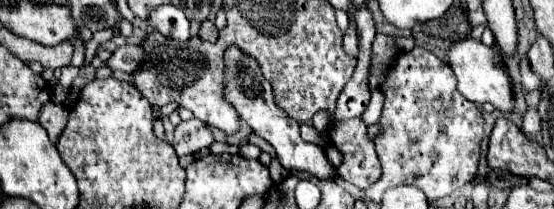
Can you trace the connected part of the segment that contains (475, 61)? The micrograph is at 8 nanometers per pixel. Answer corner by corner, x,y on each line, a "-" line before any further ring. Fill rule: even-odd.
473,37
455,41
447,49
449,67
453,69
457,77
457,89
459,93
469,99
475,105
491,103
499,111
511,111
513,109
513,93
511,93
511,79
505,71
505,61
499,57
499,53
493,47
483,45
481,41
475,41

